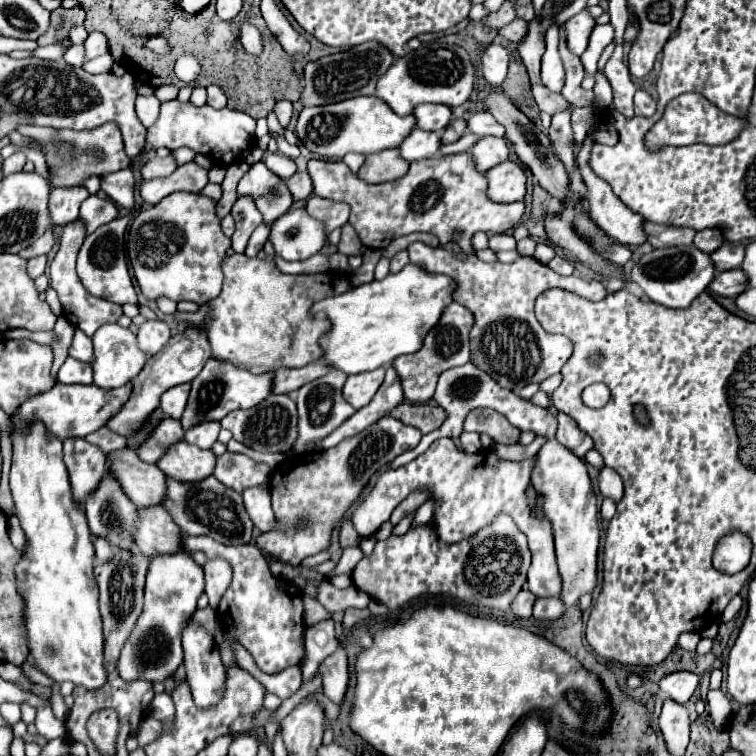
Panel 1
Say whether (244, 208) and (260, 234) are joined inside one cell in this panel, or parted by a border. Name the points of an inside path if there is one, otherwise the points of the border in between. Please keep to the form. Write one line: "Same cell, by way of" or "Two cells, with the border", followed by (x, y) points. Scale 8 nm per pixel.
Two cells, with the border (244, 253), (244, 250), (248, 245), (248, 240), (252, 235), (252, 232), (254, 232), (254, 230), (260, 224), (263, 223)

